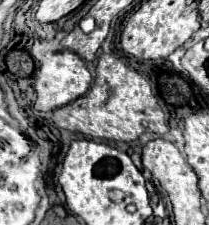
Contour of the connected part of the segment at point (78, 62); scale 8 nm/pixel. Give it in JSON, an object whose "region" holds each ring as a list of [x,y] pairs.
{"region":[[[68,49],[58,51],[58,53],[46,53],[40,67],[32,73],[32,87],[36,91],[34,109],[36,111],[54,111],[58,107],[82,97],[90,89],[90,81],[92,81],[92,75],[86,69],[86,63],[82,61],[82,57],[74,55]]]}

